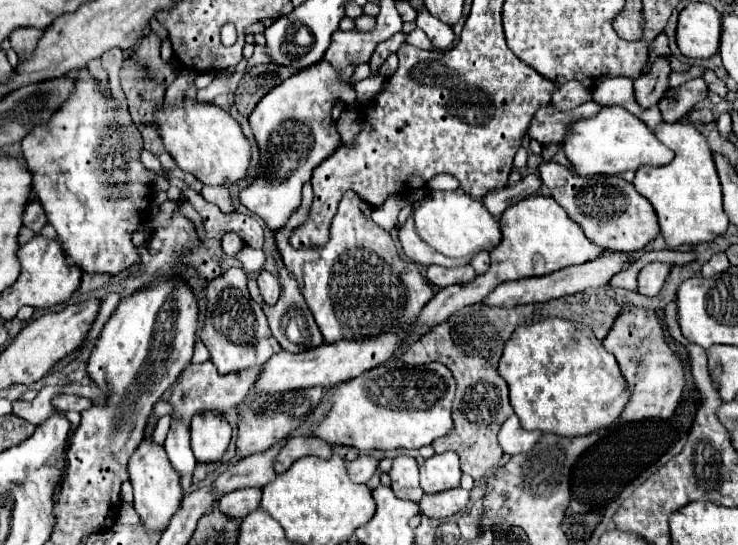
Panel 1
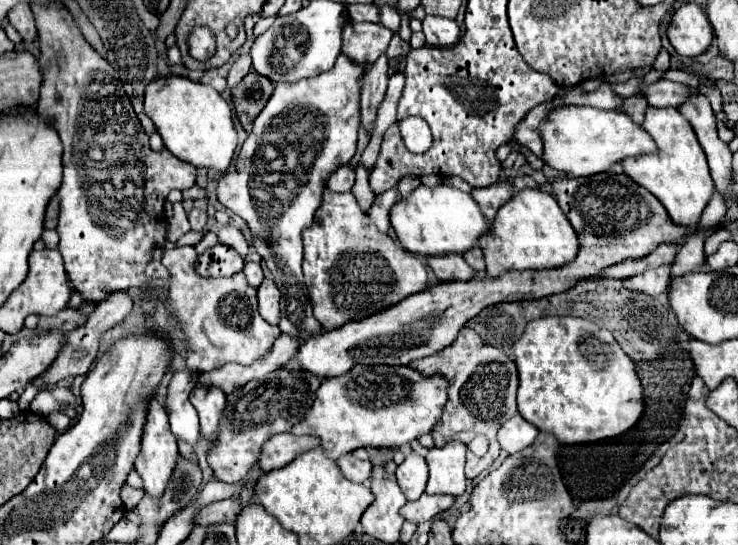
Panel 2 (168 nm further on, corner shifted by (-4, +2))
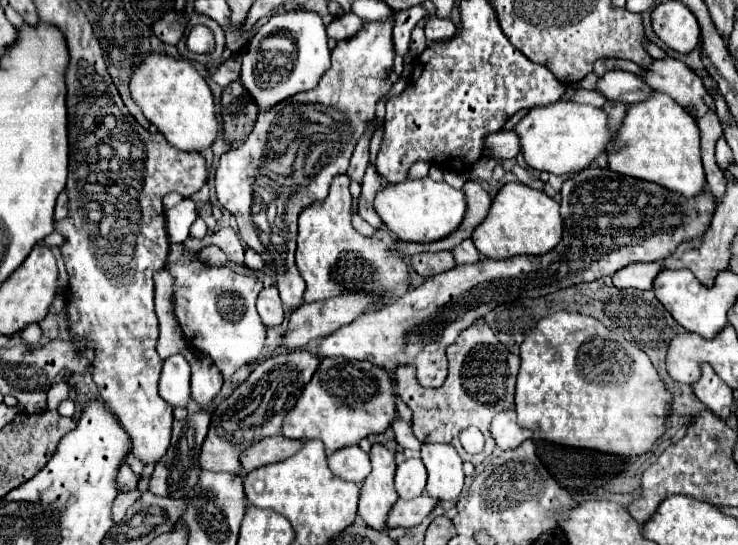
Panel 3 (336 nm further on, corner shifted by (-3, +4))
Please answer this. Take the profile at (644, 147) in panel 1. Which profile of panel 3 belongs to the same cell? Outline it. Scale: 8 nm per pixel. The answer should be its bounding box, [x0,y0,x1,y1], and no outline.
[514,101,616,175]

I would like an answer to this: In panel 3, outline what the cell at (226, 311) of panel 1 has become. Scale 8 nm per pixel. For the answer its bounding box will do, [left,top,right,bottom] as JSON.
[168,259,266,381]

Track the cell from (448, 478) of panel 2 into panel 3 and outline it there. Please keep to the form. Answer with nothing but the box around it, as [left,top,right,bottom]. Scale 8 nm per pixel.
[422,445,464,499]

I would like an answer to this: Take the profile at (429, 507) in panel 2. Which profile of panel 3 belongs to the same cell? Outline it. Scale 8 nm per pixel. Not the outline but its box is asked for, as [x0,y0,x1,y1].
[388,493,438,527]

